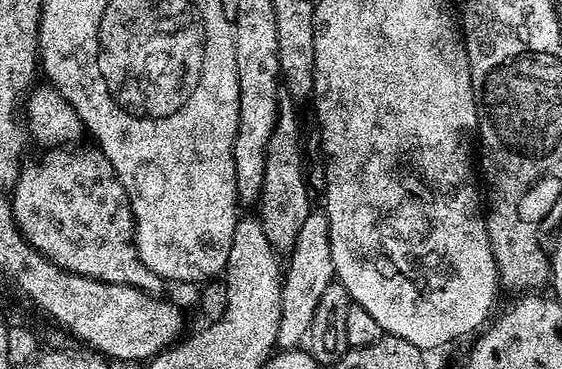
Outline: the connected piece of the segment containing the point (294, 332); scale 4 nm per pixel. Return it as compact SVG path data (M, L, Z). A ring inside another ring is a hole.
M312 210L302 223L296 244L292 246L285 260L281 290L281 324L277 326L276 340L276 345L280 349L298 348L308 339L313 322L313 310L317 310L317 302L321 302L321 294L325 294L325 286L329 286L334 280L335 267L333 250L329 246L327 213L323 210L319 212Z

